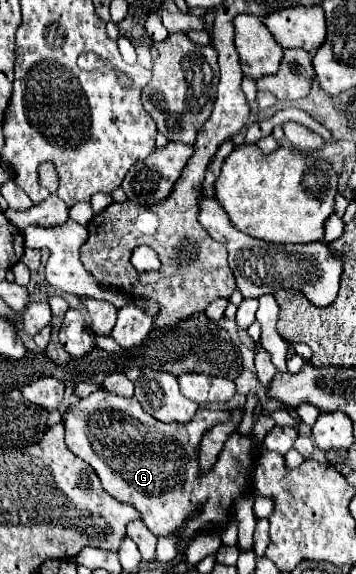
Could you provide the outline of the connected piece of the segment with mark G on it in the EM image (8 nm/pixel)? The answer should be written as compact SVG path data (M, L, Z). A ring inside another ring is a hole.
M100 389L74 403L62 415L62 423L66 429L68 449L98 473L104 489L114 499L136 507L142 513L142 521L156 537L164 537L178 529L200 505L198 513L188 521L188 527L182 533L178 553L182 555L188 537L196 531L222 529L232 517L234 497L252 491L252 441L262 441L264 435L276 425L274 419L260 415L250 437L232 433L216 465L208 473L202 473L198 467L198 445L202 435L212 425L222 423L228 417L230 411L200 409L188 423L162 423L142 411L136 397L126 399Z

